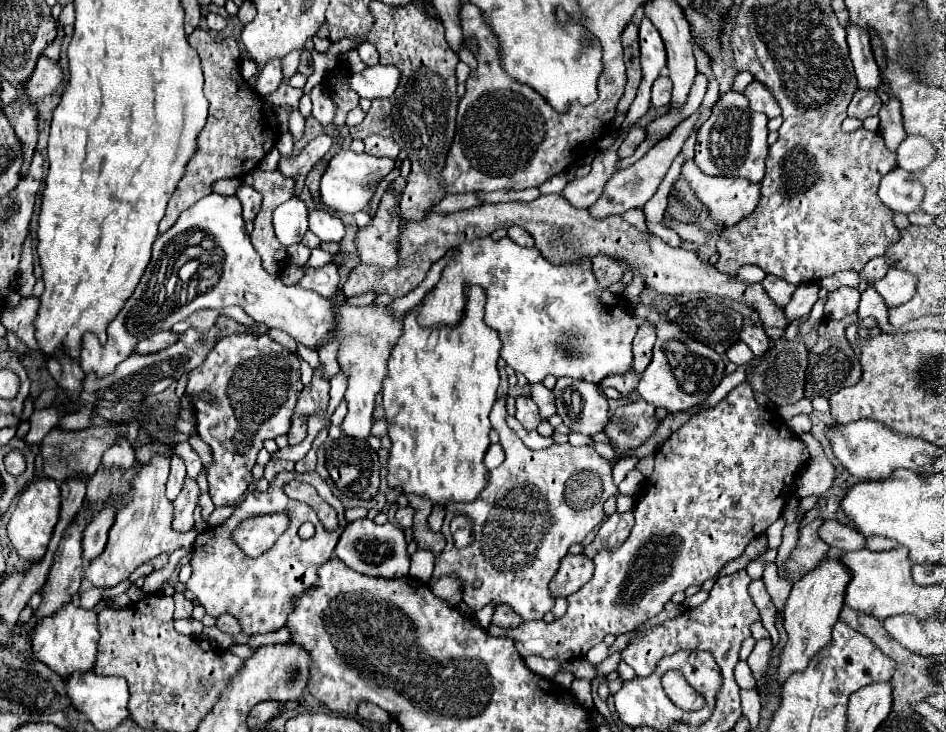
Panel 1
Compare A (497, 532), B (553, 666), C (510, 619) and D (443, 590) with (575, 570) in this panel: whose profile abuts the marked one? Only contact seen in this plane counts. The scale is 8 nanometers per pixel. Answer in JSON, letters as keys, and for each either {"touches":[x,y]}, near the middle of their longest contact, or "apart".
{"A":{"touches":[554,576]},"B":"apart","C":"apart","D":"apart"}

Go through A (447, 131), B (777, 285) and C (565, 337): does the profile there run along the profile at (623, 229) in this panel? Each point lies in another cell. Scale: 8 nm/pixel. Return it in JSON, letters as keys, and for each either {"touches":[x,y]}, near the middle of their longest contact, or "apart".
{"A":{"touches":[417,221]},"B":{"touches":[769,296]},"C":{"touches":[558,263]}}

